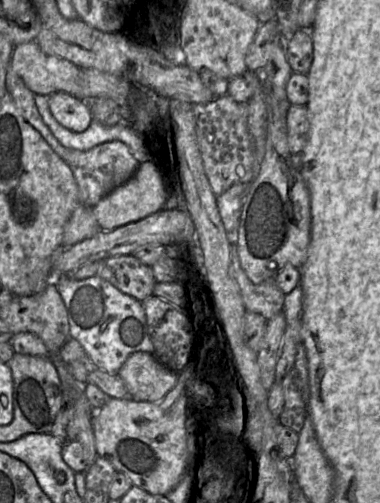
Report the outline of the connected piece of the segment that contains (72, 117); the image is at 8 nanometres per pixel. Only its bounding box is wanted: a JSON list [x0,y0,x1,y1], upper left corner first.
[48,92,93,132]

